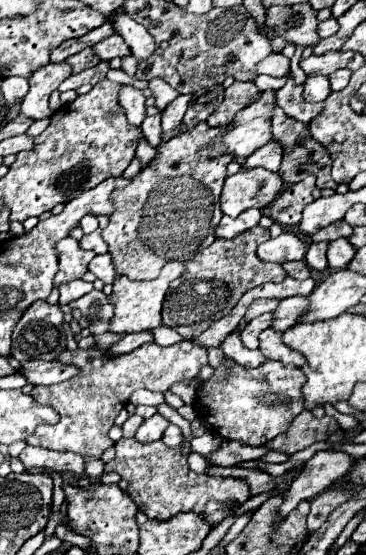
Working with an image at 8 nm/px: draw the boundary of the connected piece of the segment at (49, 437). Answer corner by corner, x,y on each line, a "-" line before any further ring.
180,341
170,347
160,347
156,343
146,343
132,353
118,357
102,357
102,353
94,349
76,349
64,351
60,357
64,363
72,363
80,367
80,373
68,381
56,385
36,385
32,389
32,397
42,405
50,405
60,413
60,421
54,427
40,427
28,437
28,445
38,445
54,451
72,451
82,457
94,455
100,457
114,443
108,437
110,427
114,425
116,415
122,411
126,401
136,389
150,391
168,391
172,383
182,379
198,377
200,369
208,365
206,349
192,345
190,341

